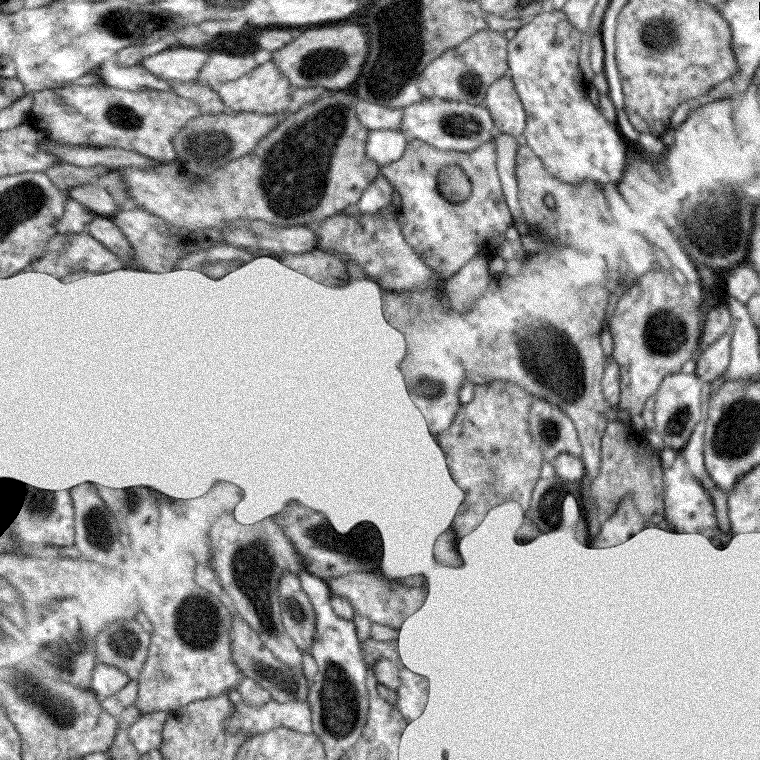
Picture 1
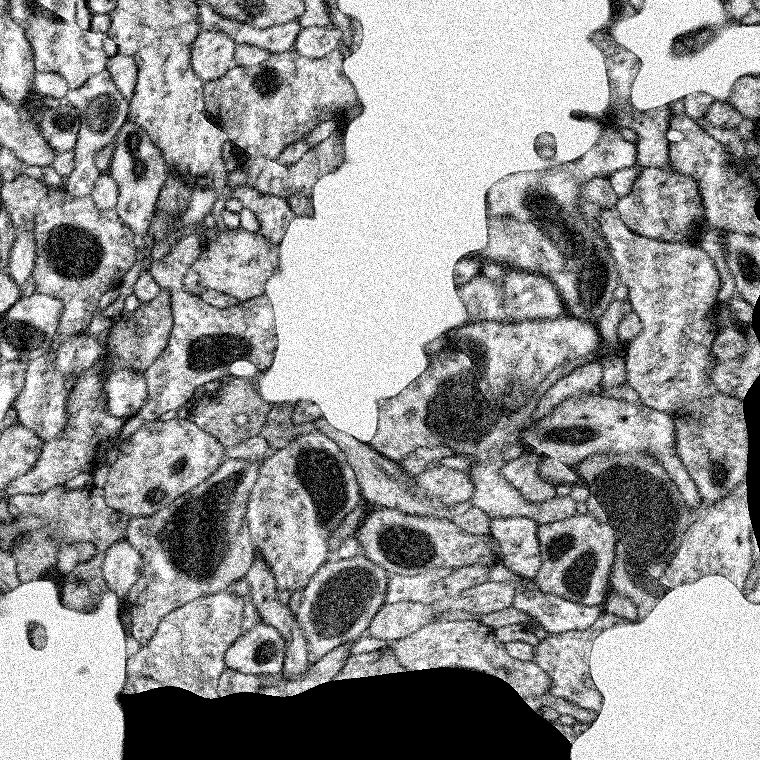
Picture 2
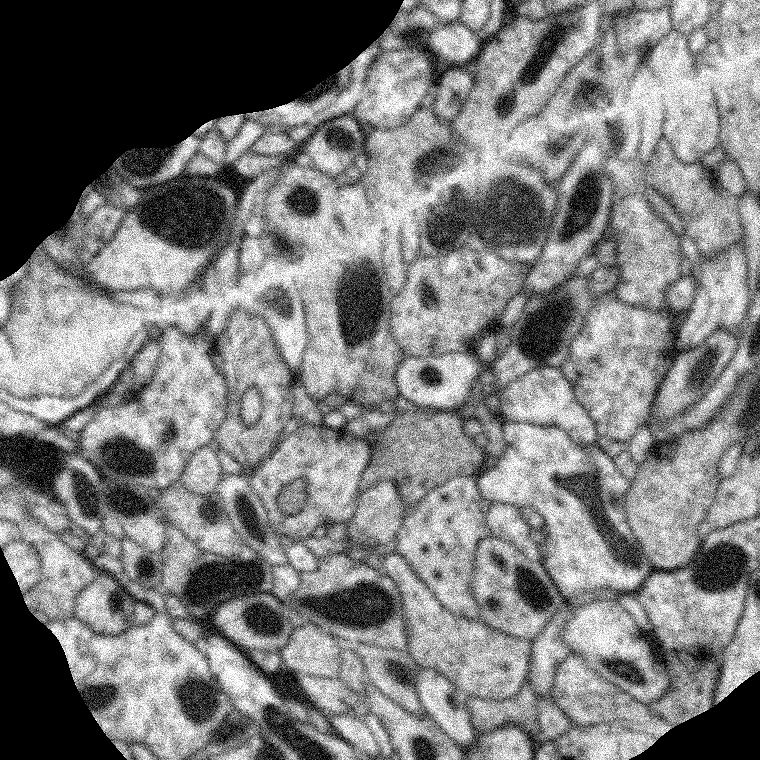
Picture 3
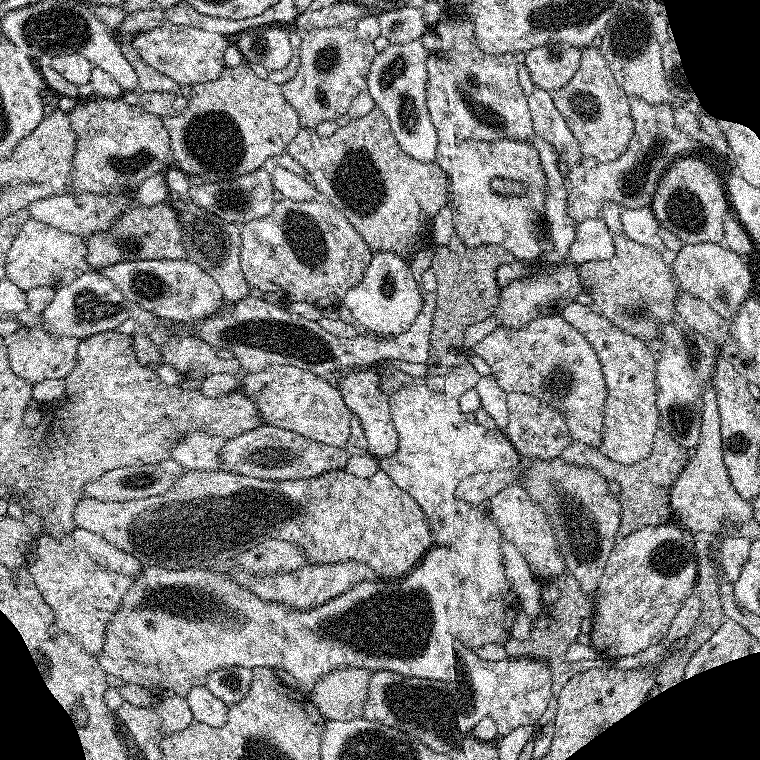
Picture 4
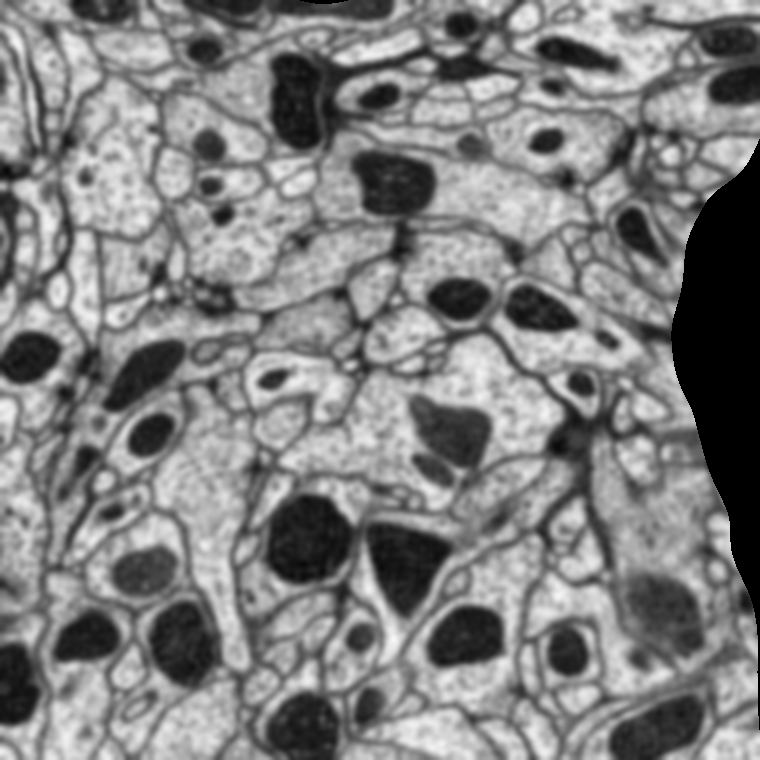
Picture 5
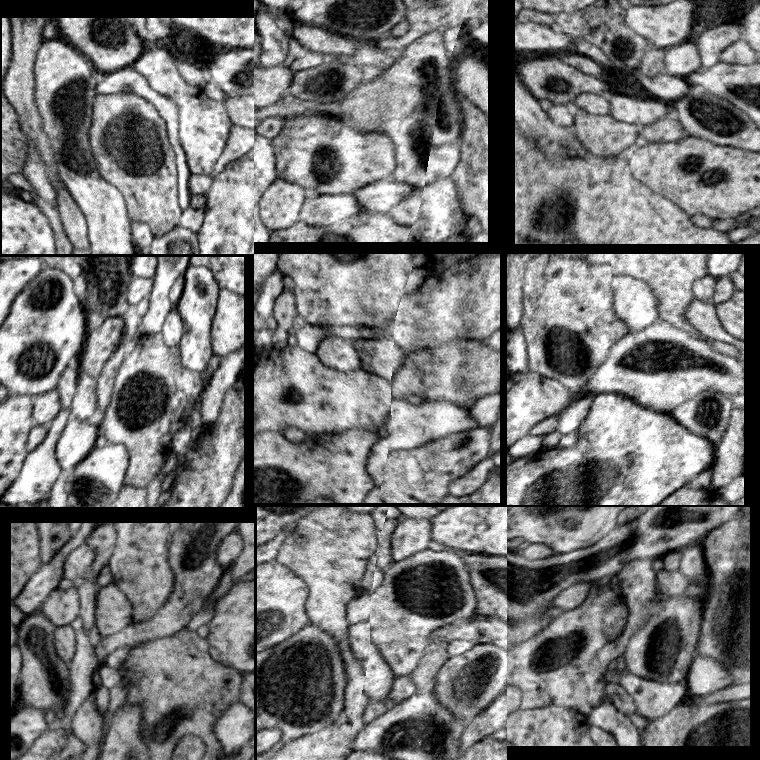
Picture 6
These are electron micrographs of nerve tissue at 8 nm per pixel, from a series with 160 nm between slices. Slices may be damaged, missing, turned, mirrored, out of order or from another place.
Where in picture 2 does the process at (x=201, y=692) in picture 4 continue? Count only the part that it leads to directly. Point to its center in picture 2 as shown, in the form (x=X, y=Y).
(x=554, y=615)

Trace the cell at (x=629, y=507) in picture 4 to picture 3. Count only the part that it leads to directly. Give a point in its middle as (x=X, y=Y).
(x=487, y=714)

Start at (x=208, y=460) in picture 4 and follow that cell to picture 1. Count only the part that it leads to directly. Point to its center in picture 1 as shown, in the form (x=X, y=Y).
(x=338, y=701)

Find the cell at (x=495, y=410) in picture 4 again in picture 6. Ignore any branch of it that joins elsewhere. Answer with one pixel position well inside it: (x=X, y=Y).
(x=522, y=402)

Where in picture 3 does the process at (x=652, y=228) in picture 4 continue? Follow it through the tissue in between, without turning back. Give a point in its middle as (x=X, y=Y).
(x=287, y=582)

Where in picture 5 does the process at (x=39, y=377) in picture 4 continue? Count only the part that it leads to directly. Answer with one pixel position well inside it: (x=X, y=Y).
(x=188, y=738)

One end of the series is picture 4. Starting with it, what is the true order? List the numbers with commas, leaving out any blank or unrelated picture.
4, 3, 1, 5, 6, 2

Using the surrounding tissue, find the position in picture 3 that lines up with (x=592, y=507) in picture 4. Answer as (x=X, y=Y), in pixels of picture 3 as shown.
(x=571, y=685)

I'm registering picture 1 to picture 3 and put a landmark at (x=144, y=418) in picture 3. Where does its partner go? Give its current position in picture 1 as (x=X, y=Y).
(x=562, y=73)

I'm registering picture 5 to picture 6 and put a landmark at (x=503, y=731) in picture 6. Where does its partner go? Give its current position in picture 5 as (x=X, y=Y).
(x=370, y=726)

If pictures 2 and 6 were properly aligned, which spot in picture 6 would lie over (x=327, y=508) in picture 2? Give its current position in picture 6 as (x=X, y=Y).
(x=434, y=617)

